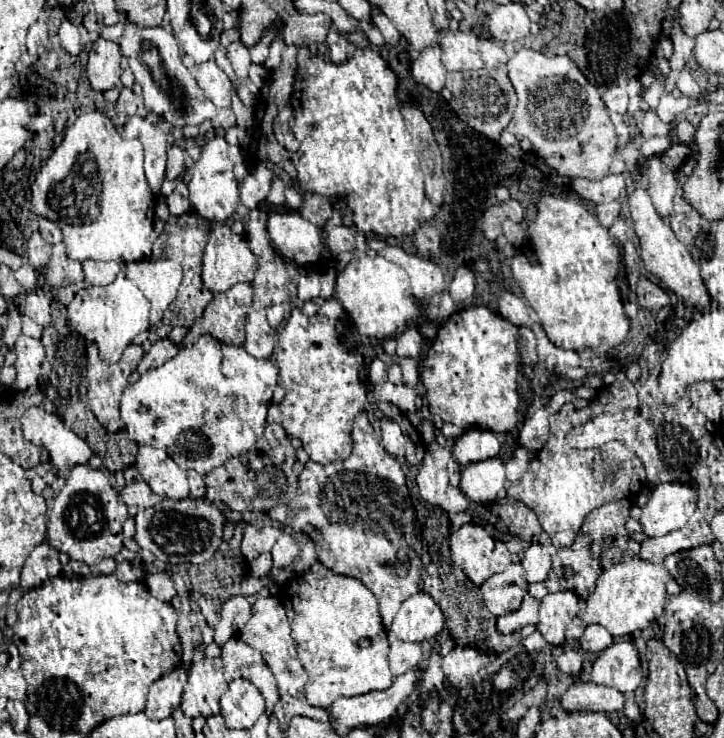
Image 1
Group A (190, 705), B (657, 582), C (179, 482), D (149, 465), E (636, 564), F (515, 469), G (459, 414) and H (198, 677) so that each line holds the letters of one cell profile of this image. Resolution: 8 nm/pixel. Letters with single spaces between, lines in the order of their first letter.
A H
B E
C D
F
G

